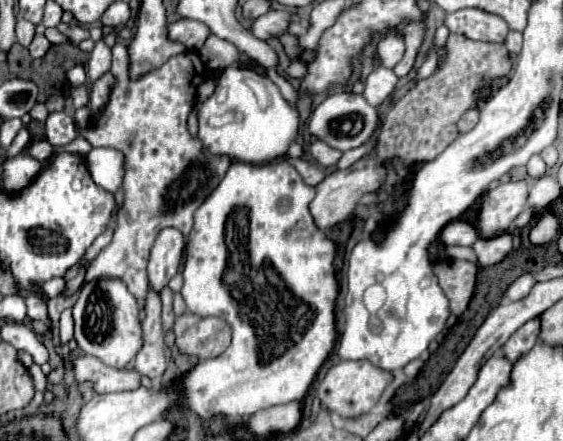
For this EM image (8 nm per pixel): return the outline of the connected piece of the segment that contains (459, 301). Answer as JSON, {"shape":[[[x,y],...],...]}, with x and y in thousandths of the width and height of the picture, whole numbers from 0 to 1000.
{"shape":[[[794,590],[773,599],[773,626],[780,630],[780,649],[787,653],[801,717],[815,721],[840,671],[844,658],[844,626],[847,626],[847,603],[829,590]]]}

